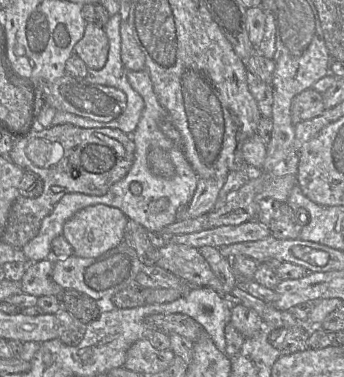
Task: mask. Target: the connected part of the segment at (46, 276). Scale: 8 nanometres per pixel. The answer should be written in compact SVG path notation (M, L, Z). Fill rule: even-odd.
M45 259L27 265L25 274L20 280L22 293L36 296L56 296L60 299L64 289L52 278L53 259Z

